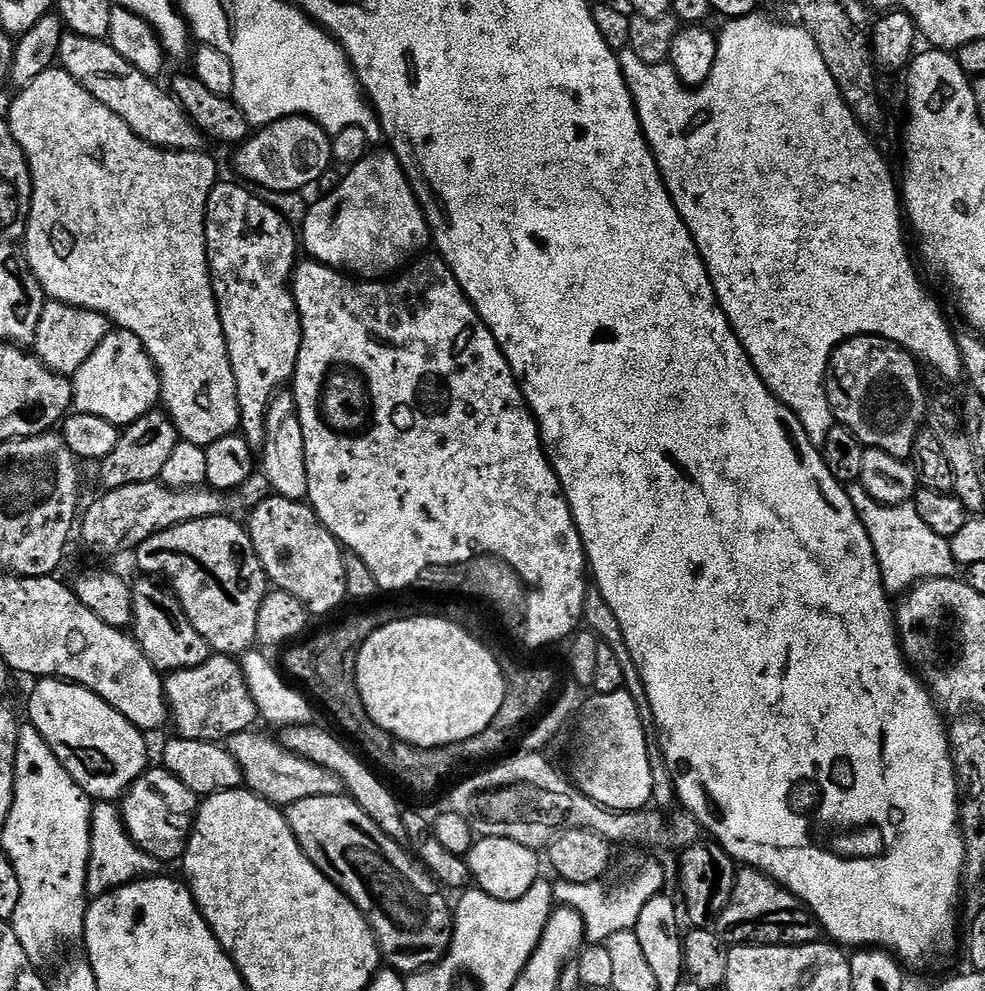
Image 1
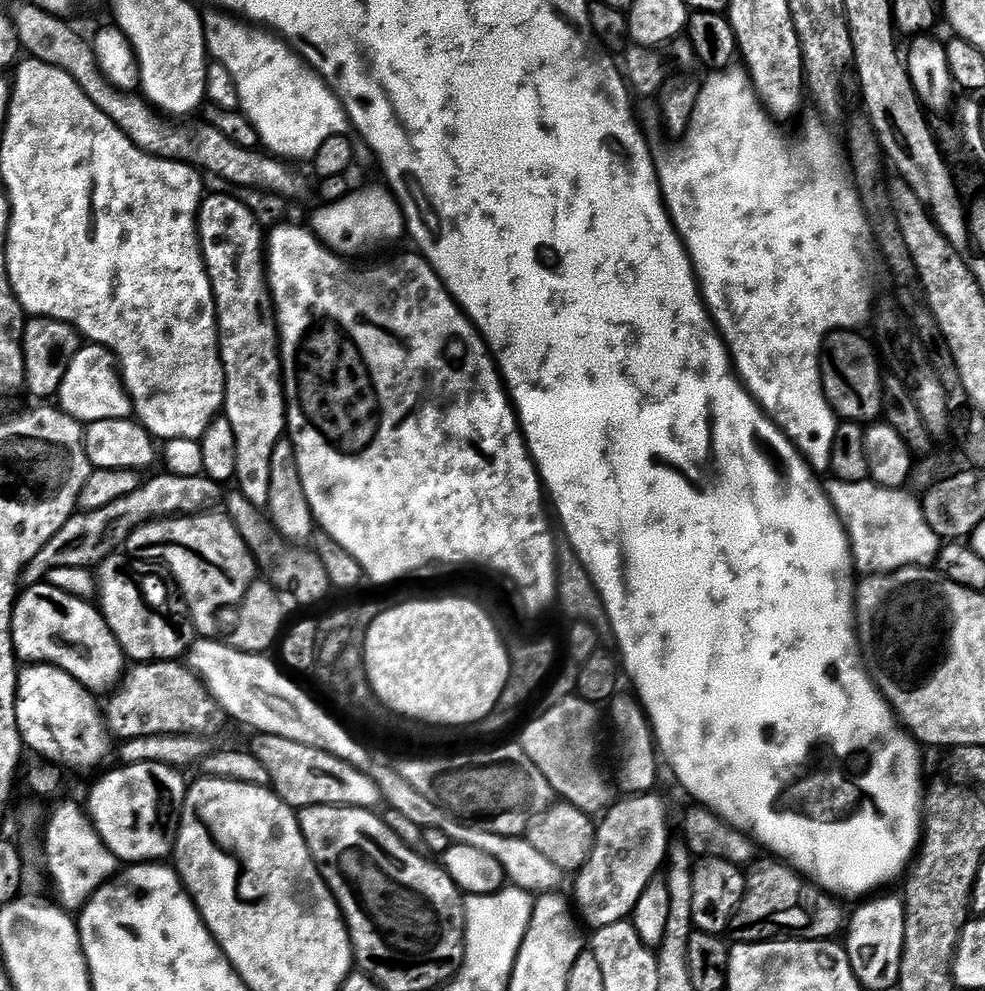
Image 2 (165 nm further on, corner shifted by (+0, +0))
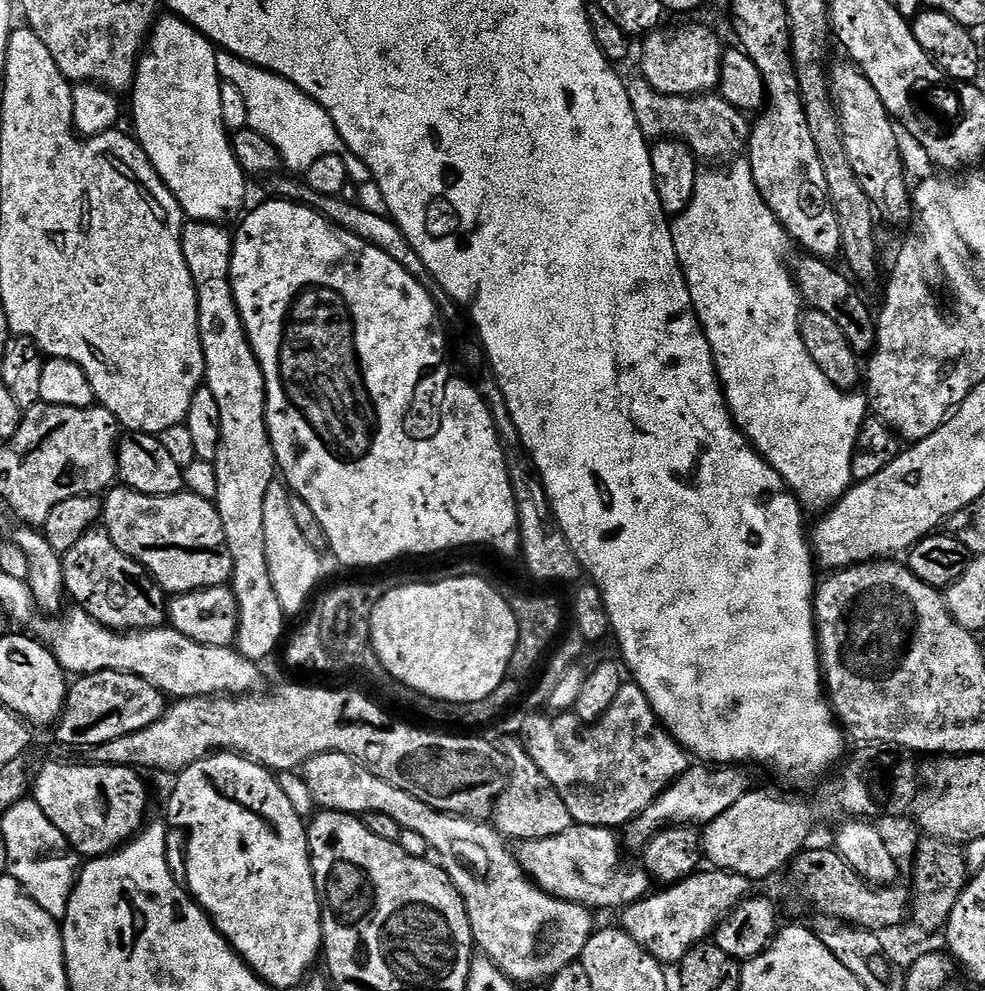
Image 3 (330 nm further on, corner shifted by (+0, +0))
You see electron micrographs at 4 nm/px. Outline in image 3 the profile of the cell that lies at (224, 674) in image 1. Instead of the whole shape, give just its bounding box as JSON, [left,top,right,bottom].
[55,670,170,750]

